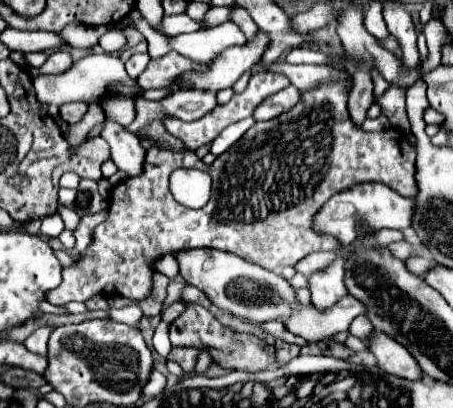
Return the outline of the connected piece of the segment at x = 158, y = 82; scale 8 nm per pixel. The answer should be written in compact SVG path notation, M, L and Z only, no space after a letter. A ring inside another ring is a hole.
M169 52L167 56L151 60L139 74L137 82L141 88L167 88L173 84L173 80L181 80L185 72L207 72L207 64L199 64L177 52Z

